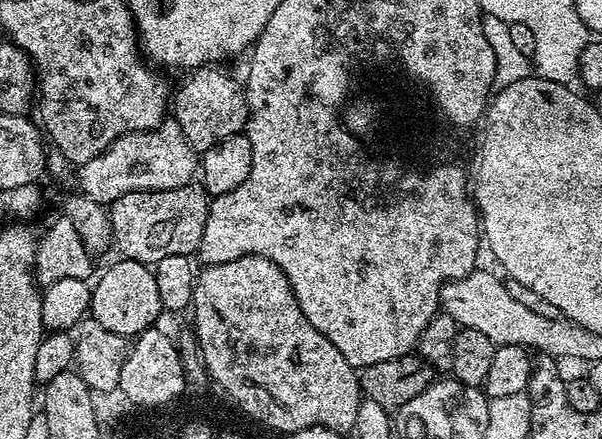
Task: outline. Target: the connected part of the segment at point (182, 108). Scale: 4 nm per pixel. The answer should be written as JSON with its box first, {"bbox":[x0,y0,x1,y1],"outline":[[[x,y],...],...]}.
{"bbox":[173,66,249,154],"outline":[[[204,66],[194,69],[191,76],[184,82],[173,96],[173,119],[179,123],[185,138],[189,138],[189,146],[195,148],[196,153],[202,154],[207,152],[217,142],[225,142],[225,138],[240,135],[247,127],[247,117],[249,109],[247,107],[247,93],[244,85],[239,84],[227,72],[222,72],[219,66]]]}

